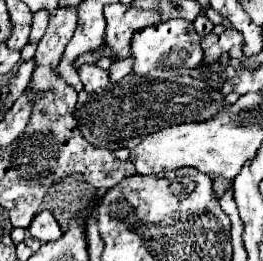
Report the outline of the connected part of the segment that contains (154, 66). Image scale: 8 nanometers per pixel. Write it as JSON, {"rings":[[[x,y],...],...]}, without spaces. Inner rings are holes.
{"rings":[[[165,20],[135,32],[131,40],[131,50],[135,58],[133,74],[161,78],[161,80],[183,74],[183,70],[191,70],[203,60],[201,38],[195,32],[193,22],[187,22],[187,20]]]}

